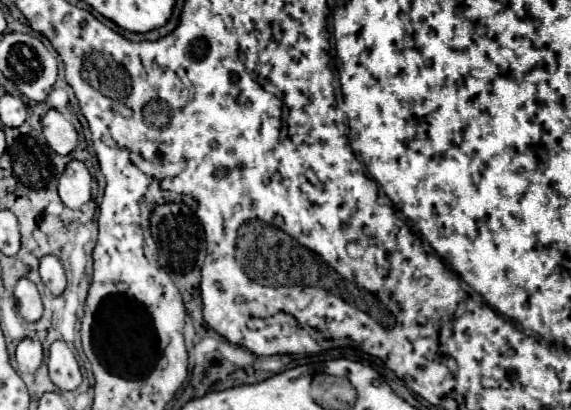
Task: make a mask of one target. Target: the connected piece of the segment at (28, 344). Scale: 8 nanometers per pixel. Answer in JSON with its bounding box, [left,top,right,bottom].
[16,339,44,373]

